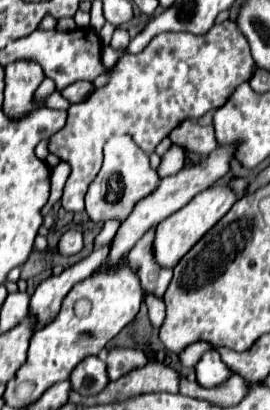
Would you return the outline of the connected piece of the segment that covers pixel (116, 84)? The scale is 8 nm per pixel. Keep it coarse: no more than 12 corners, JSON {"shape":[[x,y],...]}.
{"shape":[[236,23],[160,33],[68,109],[50,151],[82,211],[104,139],[144,153],[252,77]]}

